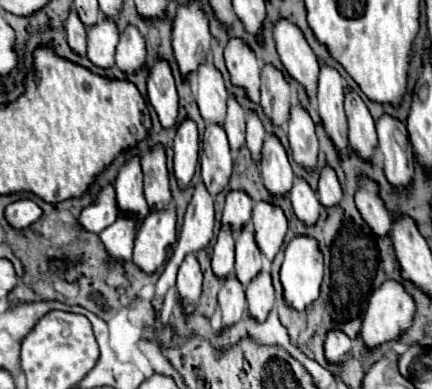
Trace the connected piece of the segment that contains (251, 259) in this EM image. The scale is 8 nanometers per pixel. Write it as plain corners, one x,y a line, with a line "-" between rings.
244,227
236,237
236,279
248,287
248,281
262,271
262,253
254,241
254,233
250,227

